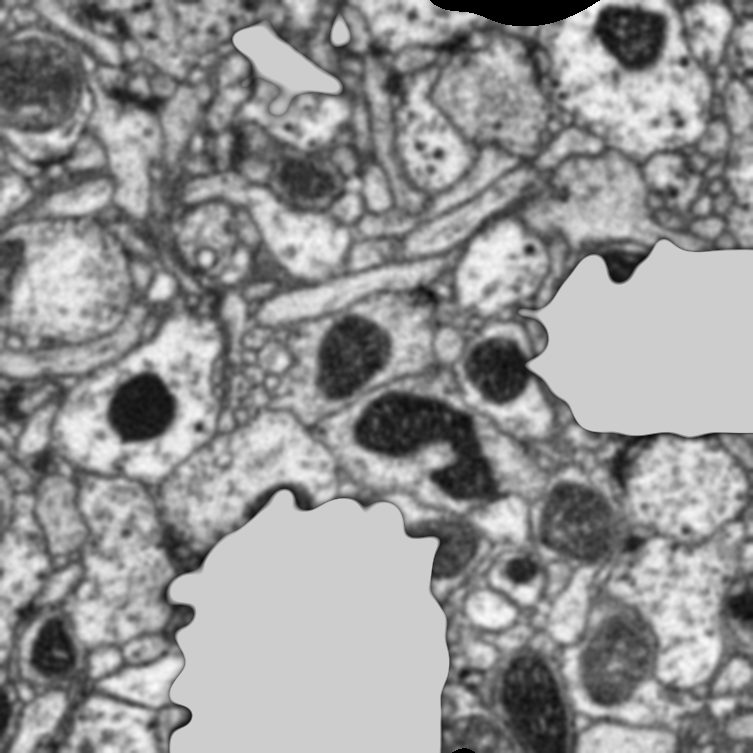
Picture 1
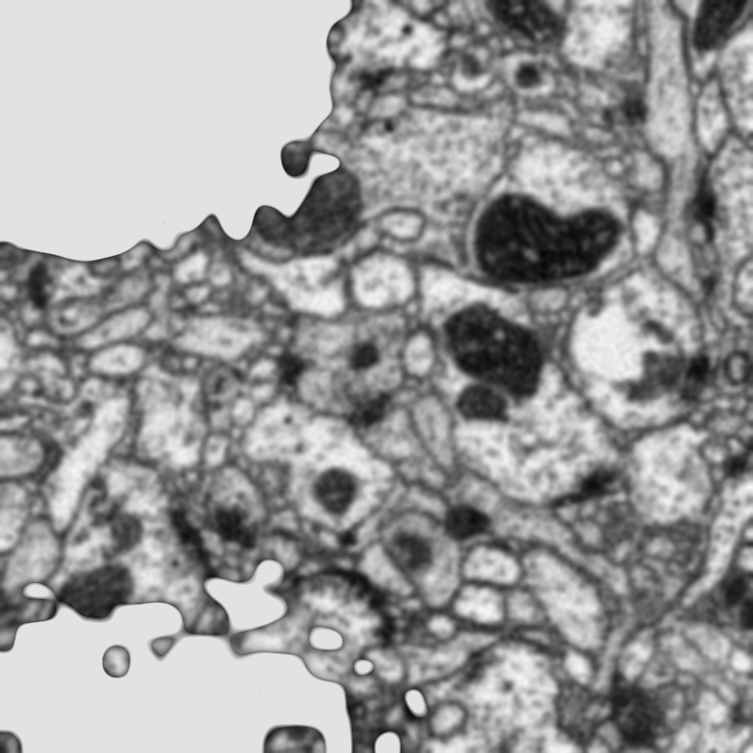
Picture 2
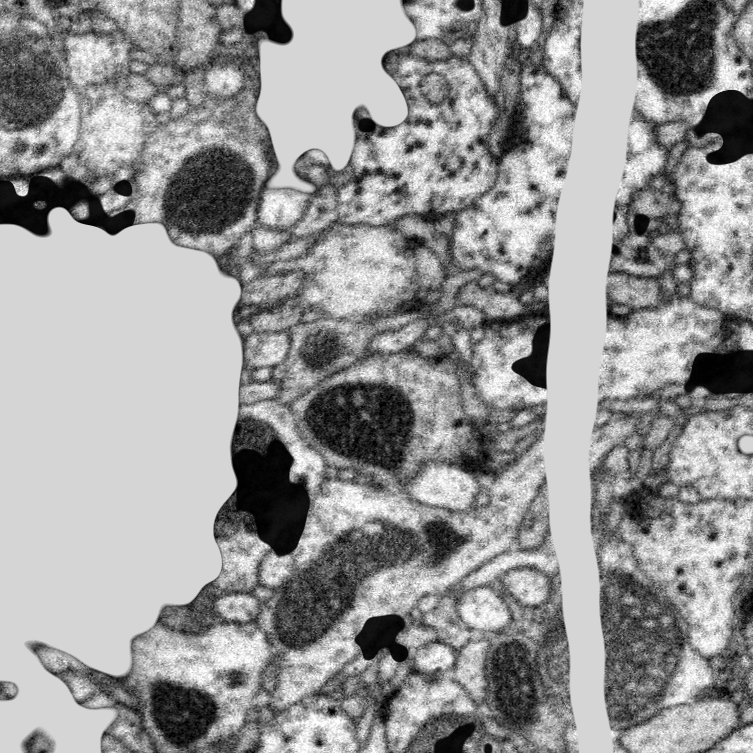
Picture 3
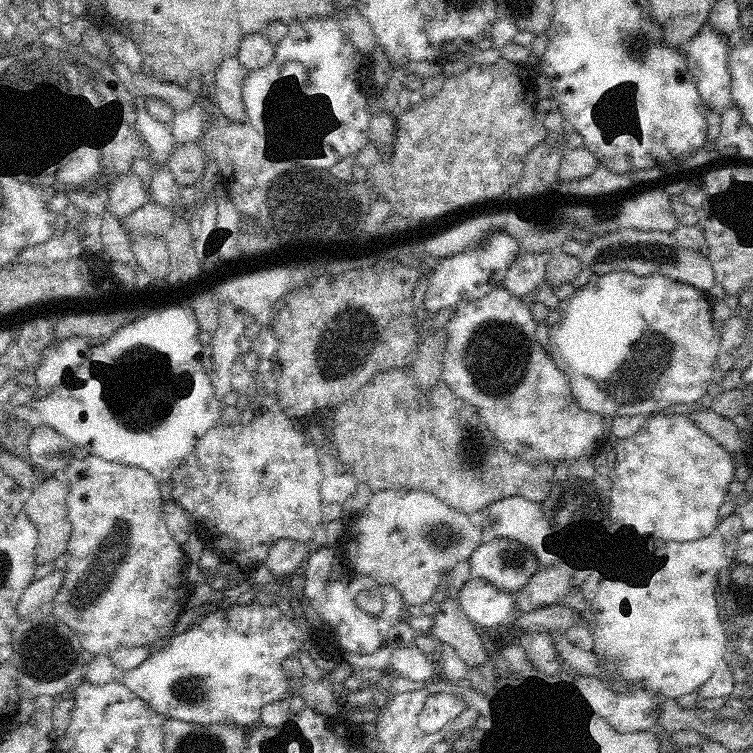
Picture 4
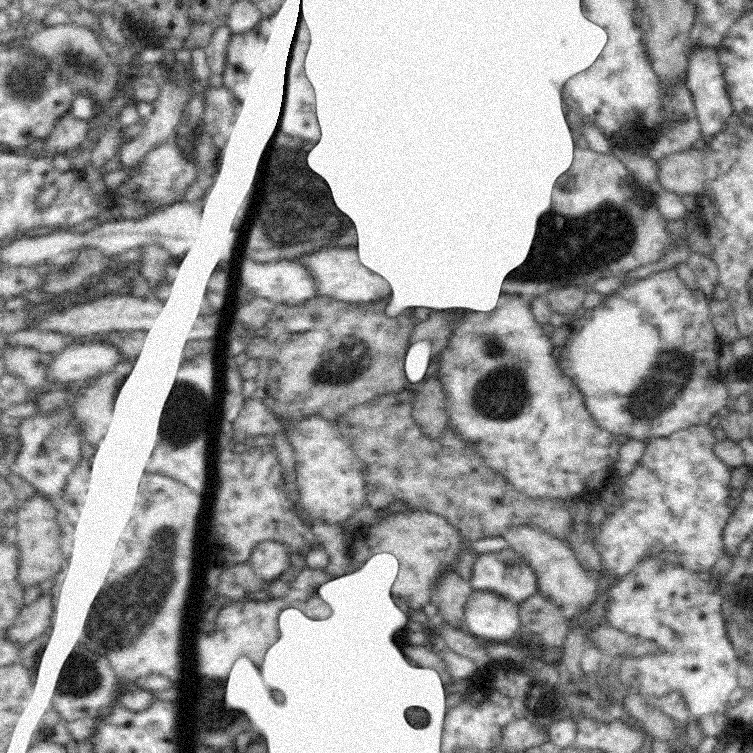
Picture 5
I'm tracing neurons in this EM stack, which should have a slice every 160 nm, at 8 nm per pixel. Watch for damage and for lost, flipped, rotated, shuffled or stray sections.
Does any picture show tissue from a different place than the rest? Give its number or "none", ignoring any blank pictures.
none

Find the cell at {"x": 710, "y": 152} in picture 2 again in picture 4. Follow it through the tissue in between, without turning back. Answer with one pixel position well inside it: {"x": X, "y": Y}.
{"x": 707, "y": 55}

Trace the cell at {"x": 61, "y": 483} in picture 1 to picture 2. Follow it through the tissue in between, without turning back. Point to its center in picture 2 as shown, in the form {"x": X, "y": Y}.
{"x": 35, "y": 560}

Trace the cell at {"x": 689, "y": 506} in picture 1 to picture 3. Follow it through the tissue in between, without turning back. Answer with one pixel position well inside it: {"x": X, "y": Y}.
{"x": 727, "y": 455}

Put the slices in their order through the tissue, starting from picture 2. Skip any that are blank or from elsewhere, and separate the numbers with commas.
2, 5, 4, 1, 3

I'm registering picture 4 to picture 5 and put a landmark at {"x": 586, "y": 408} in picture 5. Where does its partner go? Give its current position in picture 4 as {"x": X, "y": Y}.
{"x": 577, "y": 388}

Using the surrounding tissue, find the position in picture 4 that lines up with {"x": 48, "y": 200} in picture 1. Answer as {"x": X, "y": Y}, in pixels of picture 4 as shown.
{"x": 53, "y": 225}

